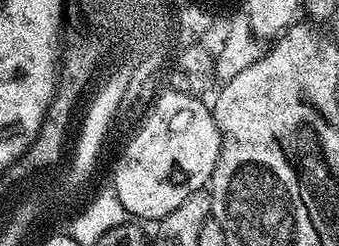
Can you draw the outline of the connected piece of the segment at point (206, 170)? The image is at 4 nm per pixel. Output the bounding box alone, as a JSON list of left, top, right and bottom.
[111,89,220,219]

